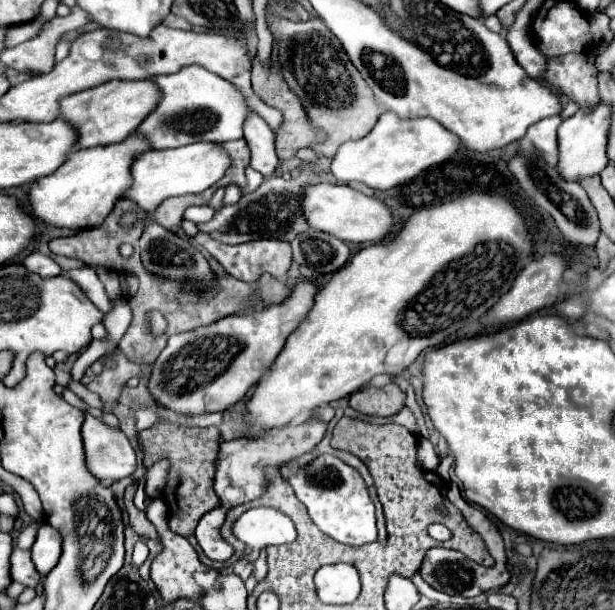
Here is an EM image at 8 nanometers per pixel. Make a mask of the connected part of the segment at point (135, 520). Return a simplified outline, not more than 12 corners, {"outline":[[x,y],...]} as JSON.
{"outline":[[136,485],[126,489],[124,501],[130,525],[142,537],[158,539],[146,515],[132,503]]}

